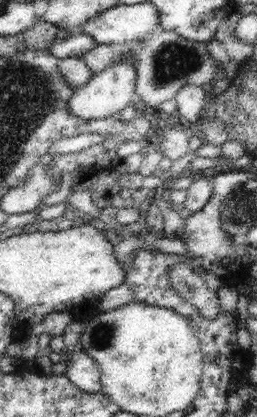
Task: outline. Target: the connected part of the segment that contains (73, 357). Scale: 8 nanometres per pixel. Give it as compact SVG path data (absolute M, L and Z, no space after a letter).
M76 349L74 354L64 354L68 359L67 376L83 392L97 394L101 390L101 371L98 364L86 352Z

